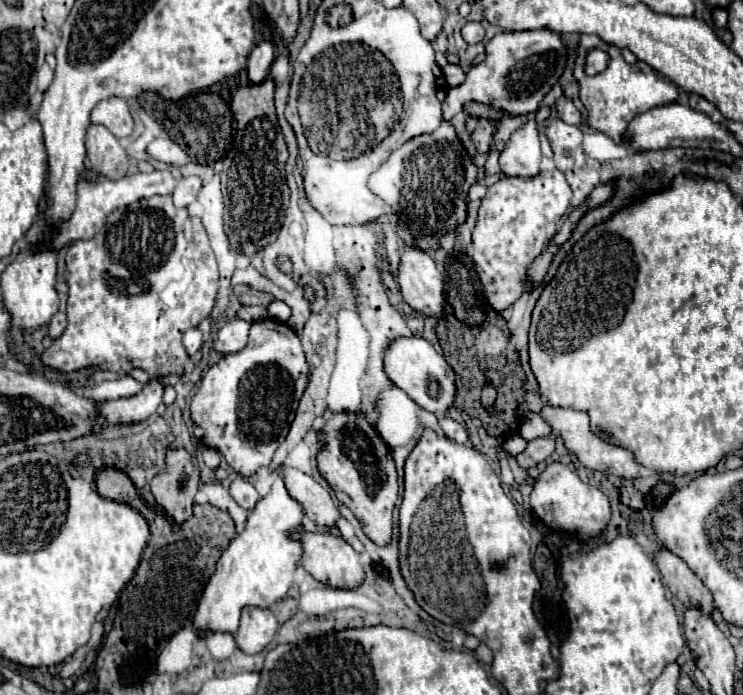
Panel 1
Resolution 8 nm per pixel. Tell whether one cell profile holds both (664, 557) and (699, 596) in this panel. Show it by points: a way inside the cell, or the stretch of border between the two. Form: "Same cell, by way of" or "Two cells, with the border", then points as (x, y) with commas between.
Same cell, by way of (679, 581)

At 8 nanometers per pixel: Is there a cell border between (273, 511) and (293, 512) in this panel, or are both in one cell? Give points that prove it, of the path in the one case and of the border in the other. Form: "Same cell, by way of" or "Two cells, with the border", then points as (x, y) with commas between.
Same cell, by way of (283, 512)

